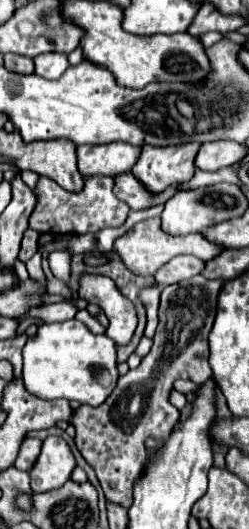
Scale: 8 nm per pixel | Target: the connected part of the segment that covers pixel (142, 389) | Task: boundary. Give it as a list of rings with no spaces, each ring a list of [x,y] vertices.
[[[192,276],[190,280],[166,286],[160,296],[160,308],[158,308],[160,322],[152,338],[154,340],[152,350],[142,358],[138,368],[118,378],[114,392],[106,398],[104,404],[100,404],[98,408],[80,406],[76,410],[72,418],[72,426],[76,428],[76,436],[74,436],[76,448],[80,450],[84,460],[94,468],[108,502],[130,508],[134,484],[146,470],[146,464],[150,462],[150,450],[146,446],[146,440],[148,438],[166,440],[170,436],[170,430],[178,422],[180,410],[170,404],[170,392],[174,388],[174,382],[178,378],[190,378],[190,380],[212,378],[212,368],[208,364],[208,332],[212,330],[212,324],[214,324],[216,298],[218,298],[222,284],[224,284],[222,280],[206,280],[204,276]]]

